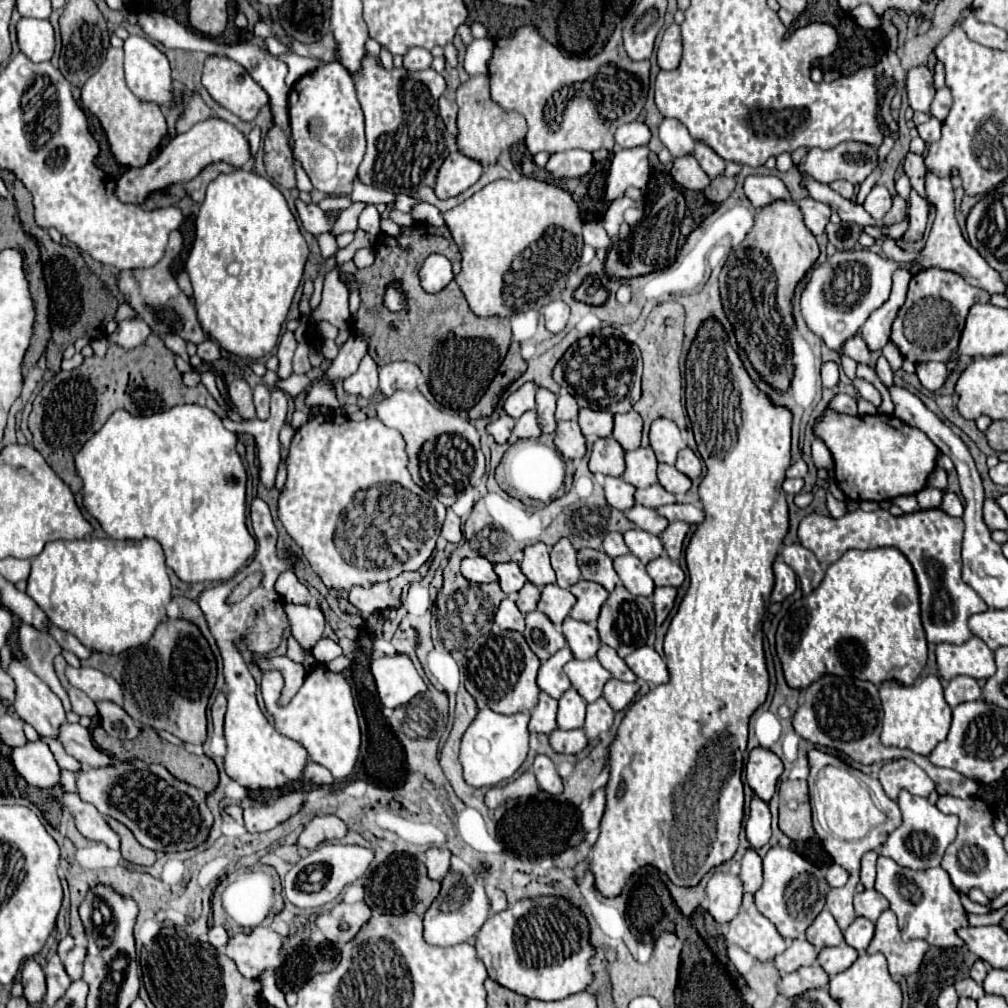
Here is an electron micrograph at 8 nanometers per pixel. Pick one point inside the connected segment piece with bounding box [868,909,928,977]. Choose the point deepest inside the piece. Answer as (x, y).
(904, 957)

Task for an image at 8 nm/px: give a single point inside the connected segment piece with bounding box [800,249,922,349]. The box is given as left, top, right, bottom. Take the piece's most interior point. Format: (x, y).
(839, 296)

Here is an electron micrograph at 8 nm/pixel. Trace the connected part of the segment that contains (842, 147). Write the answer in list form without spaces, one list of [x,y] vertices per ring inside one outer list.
[[[840,143],[834,149],[810,149],[804,161],[804,173],[812,175],[820,183],[832,183],[846,179],[850,183],[862,183],[878,165],[876,151],[866,143]]]

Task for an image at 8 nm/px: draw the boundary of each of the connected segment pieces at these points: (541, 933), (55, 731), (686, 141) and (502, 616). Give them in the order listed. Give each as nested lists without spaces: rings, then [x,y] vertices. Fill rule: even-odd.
[[[524,899],[492,915],[476,935],[476,951],[492,981],[530,999],[566,999],[592,981],[588,959],[594,951],[588,943],[588,923],[566,899]]]
[[[10,661],[8,675],[16,681],[14,711],[30,723],[40,737],[58,739],[60,727],[66,723],[66,713],[60,699],[34,675],[26,661]]]
[[[664,119],[660,125],[660,141],[668,147],[672,157],[684,157],[694,153],[694,139],[690,131],[678,119]]]
[[[504,599],[498,607],[498,613],[494,621],[500,625],[500,629],[512,629],[512,631],[524,631],[524,615],[518,611],[516,603],[512,599]]]

